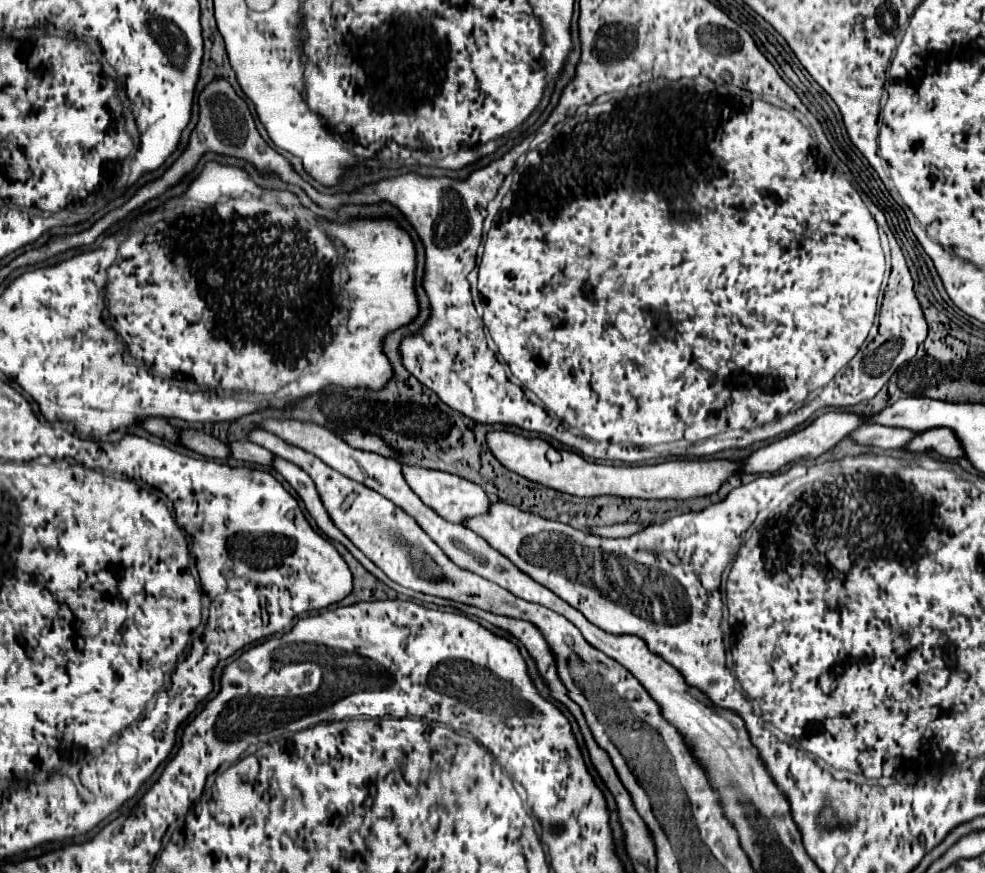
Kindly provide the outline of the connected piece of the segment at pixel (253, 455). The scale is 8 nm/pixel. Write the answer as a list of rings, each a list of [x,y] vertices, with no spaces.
[[[247,440],[243,442],[231,442],[229,444],[229,454],[235,460],[245,460],[245,462],[253,462],[253,464],[261,464],[261,466],[271,466],[271,458],[273,454],[257,444],[251,444]]]

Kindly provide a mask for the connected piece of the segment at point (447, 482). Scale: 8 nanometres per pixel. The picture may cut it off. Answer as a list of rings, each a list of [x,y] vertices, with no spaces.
[[[401,466],[403,478],[409,484],[409,488],[429,506],[433,508],[439,516],[443,516],[449,522],[463,522],[463,518],[471,518],[471,516],[479,516],[483,512],[487,512],[489,508],[489,498],[487,494],[473,482],[463,480],[455,474],[449,472],[441,472],[441,470],[429,470],[429,468],[413,468],[413,466]]]

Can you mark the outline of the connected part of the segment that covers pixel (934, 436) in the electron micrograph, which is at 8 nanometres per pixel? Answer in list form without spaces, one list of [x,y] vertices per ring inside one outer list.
[[[933,428],[929,432],[917,434],[911,444],[903,446],[903,450],[913,452],[913,454],[923,454],[923,452],[937,452],[943,458],[961,458],[963,448],[959,446],[955,434],[949,428]]]

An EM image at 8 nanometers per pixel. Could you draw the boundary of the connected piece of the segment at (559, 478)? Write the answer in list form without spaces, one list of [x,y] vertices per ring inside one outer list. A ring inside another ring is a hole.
[[[501,430],[489,432],[487,436],[489,450],[497,460],[511,472],[549,486],[559,492],[567,492],[579,498],[595,498],[595,496],[619,496],[619,498],[643,498],[643,500],[667,500],[667,498],[697,498],[709,496],[719,490],[719,486],[739,470],[739,462],[729,460],[671,460],[657,466],[607,466],[595,464],[581,458],[577,452],[563,450],[563,458],[557,464],[549,464],[545,460],[545,452],[551,448],[549,442],[541,438],[525,438],[521,434]]]

